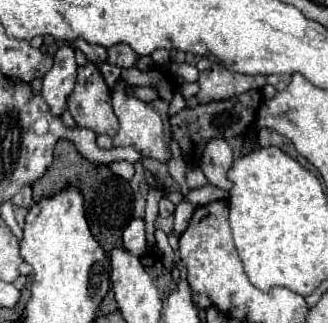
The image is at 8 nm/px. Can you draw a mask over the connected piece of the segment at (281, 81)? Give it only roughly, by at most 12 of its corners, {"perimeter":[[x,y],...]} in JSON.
{"perimeter":[[212,63],[198,101],[230,99],[266,83],[282,91],[290,75],[242,75]]}

